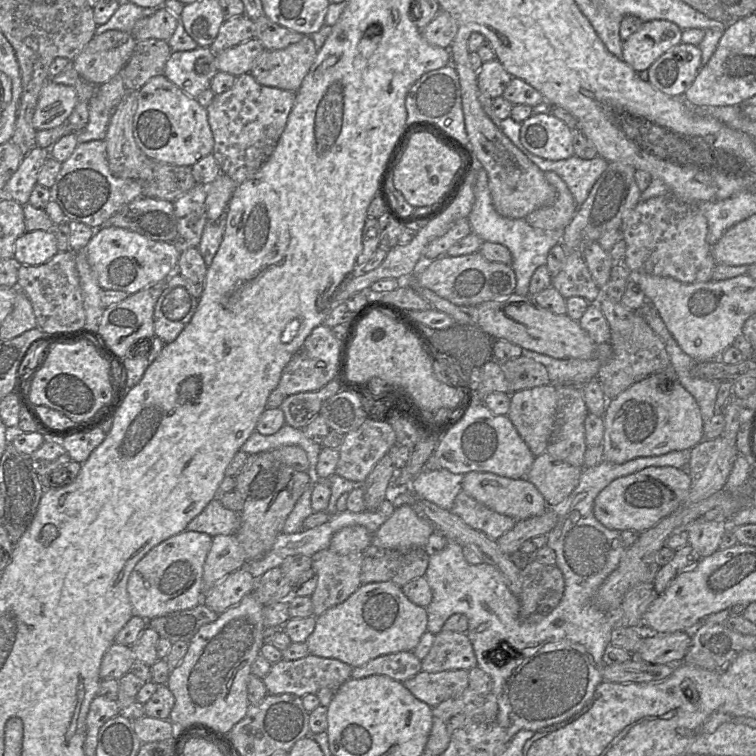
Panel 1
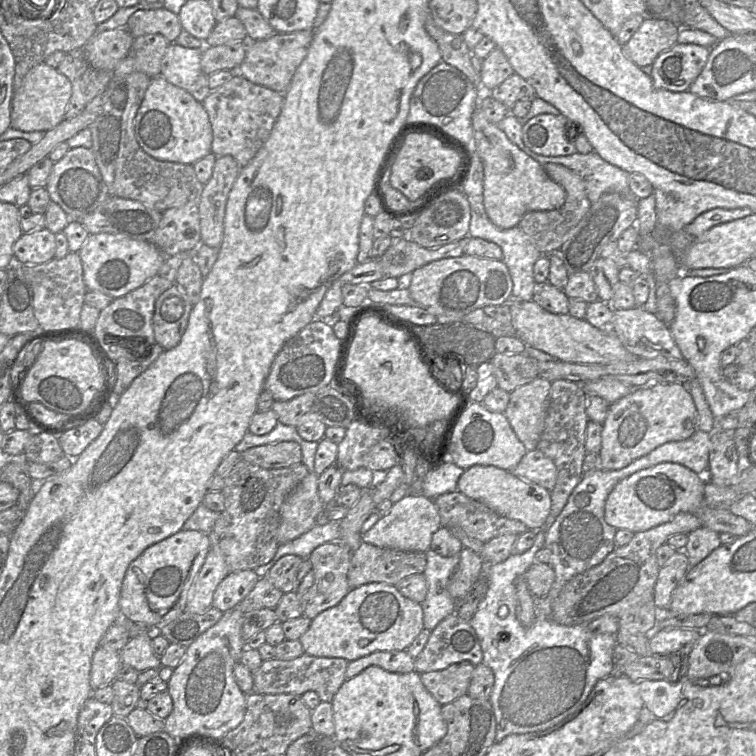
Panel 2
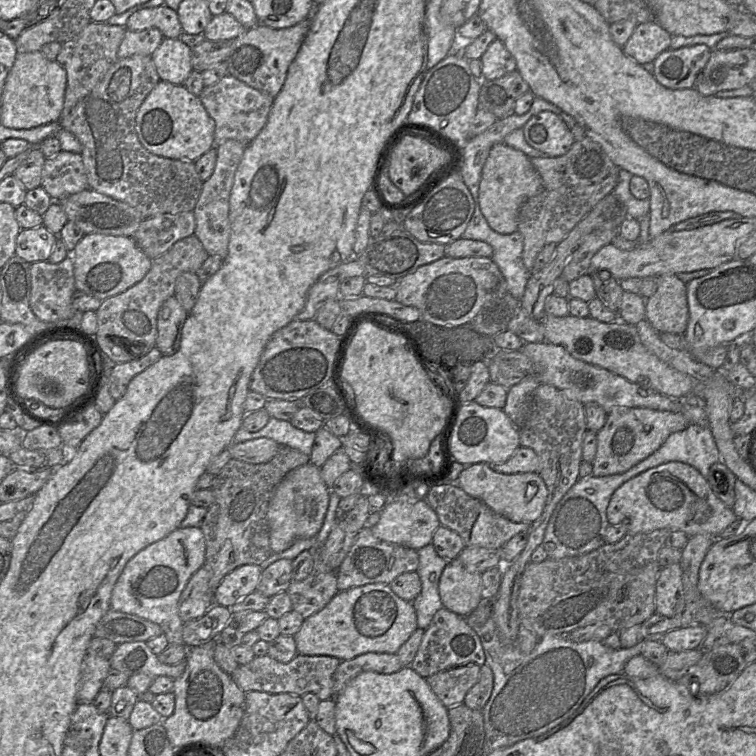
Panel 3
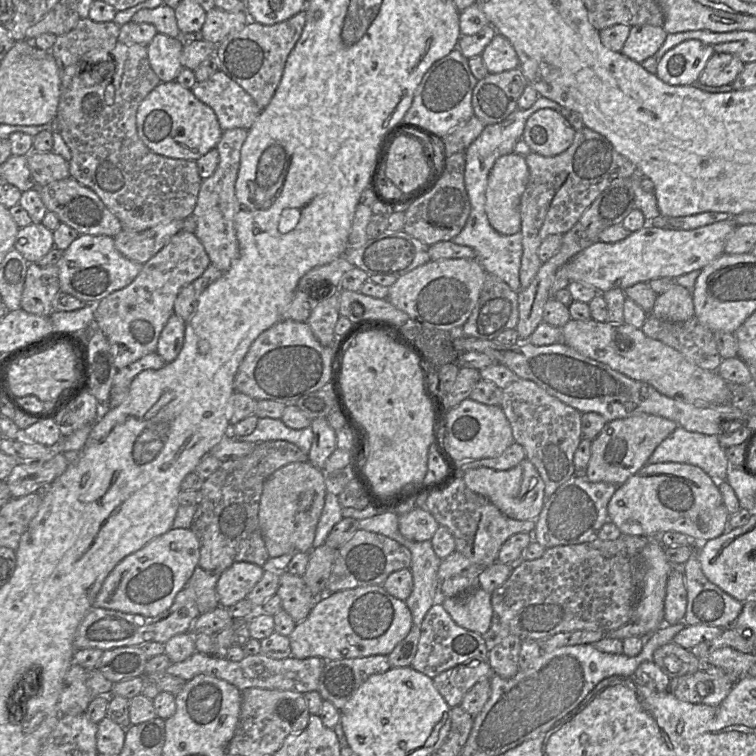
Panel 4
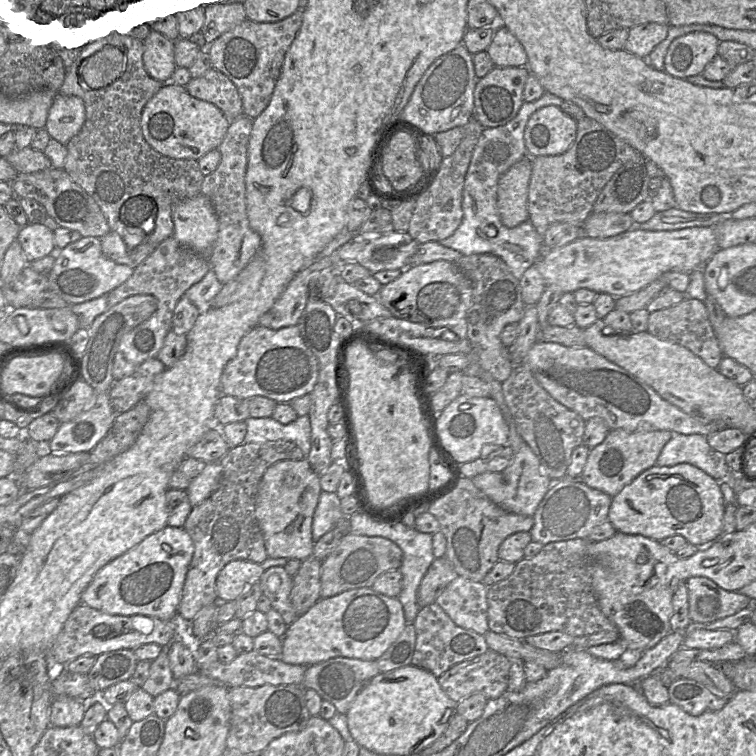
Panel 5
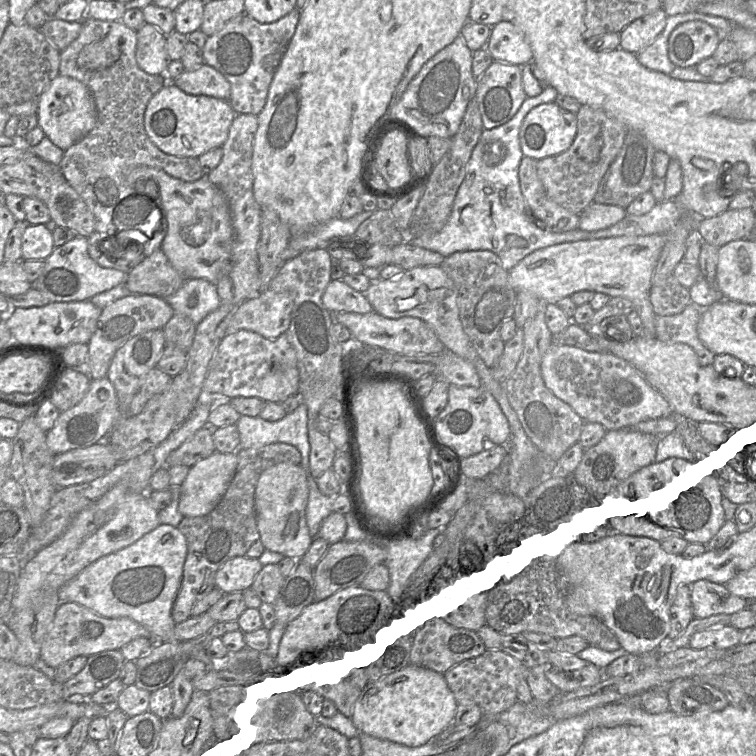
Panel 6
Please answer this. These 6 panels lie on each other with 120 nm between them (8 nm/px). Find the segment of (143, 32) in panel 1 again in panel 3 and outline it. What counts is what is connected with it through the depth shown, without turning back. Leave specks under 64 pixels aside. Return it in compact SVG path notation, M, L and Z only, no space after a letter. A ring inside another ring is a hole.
M166 5L133 13L127 20L125 28L126 31L132 32L156 28L165 39L178 39L183 32L177 12Z

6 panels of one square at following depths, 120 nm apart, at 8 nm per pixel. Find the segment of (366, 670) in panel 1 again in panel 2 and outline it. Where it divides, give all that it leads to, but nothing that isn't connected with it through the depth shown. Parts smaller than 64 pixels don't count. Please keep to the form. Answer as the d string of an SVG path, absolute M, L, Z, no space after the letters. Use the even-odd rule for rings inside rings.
M406 650L377 651L348 663L345 677L350 679L370 666L379 666L393 673L415 671L414 660Z

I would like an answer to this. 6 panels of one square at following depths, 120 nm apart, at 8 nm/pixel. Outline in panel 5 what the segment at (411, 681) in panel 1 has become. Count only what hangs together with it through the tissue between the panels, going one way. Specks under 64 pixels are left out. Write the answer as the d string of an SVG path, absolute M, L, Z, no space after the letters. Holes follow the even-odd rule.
M489 649L480 656L452 666L438 677L438 683L456 703L476 693L491 700L507 691L509 669L509 659Z

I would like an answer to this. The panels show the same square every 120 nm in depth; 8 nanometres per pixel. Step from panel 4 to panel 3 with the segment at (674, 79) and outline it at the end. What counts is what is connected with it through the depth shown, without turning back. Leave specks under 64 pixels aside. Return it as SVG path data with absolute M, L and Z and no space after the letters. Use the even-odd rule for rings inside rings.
M704 44L668 49L654 60L653 76L672 90L694 88L698 74L706 66L712 49Z

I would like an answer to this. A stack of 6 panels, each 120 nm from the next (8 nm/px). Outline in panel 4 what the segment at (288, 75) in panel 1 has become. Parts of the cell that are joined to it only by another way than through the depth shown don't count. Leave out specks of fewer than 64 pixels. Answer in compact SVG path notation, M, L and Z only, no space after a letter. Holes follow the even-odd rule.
M306 9L274 25L249 21L241 30L227 36L216 46L219 71L241 86L263 110L271 101L282 78L286 60L300 38L306 22Z

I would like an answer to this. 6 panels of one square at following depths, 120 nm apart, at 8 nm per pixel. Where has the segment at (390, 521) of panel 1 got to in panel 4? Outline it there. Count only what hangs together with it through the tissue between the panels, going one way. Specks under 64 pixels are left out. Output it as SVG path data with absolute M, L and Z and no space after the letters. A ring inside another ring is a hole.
M420 507L402 514L398 518L398 530L403 537L410 541L423 542L431 540L439 524L432 514Z

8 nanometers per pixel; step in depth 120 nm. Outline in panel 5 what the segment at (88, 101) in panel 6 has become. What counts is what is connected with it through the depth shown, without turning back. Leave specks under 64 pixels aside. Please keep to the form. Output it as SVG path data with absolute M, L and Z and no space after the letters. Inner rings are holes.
M56 93L49 109L45 129L51 138L66 145L83 127L86 119L81 98Z

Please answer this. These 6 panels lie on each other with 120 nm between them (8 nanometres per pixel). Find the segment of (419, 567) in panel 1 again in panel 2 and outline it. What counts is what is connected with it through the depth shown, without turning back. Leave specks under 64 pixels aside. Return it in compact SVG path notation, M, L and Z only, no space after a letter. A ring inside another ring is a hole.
M361 541L353 552L347 579L351 589L373 582L396 585L410 575L423 573L425 567L424 552L380 548Z

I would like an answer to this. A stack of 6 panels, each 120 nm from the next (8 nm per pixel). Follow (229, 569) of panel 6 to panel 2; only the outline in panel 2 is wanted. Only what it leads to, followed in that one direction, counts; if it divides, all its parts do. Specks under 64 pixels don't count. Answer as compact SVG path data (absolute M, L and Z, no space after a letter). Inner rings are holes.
M251 569L230 572L217 586L212 606L222 612L237 607L258 580L259 576Z

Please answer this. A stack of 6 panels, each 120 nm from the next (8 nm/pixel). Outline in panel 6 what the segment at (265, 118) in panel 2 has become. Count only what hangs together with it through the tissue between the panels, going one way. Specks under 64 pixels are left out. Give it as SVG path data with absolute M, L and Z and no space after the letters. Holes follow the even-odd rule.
M207 64L183 71L173 83L189 95L204 95L229 102L231 87L226 78Z

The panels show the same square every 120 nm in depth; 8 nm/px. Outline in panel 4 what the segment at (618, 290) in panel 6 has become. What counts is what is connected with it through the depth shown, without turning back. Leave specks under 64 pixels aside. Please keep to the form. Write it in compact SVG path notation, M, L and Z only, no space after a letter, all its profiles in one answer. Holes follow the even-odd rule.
M732 218L692 230L662 229L647 225L615 243L597 241L575 255L567 264L570 281L593 286L599 293L613 288L627 289L636 283L672 278L702 270L724 253L727 238L736 228Z

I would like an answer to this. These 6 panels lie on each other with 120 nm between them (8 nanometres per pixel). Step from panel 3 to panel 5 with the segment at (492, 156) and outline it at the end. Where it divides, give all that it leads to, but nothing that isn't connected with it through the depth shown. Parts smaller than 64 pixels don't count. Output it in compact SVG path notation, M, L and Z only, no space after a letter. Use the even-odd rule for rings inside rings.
M525 156L498 180L497 207L503 225L508 228L514 228L529 219L527 200L531 159Z

